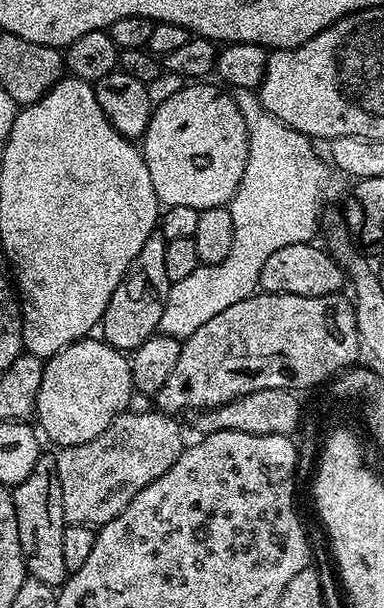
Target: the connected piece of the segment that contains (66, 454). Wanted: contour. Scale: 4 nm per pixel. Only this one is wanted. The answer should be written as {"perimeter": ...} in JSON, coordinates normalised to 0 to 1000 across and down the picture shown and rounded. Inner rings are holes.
{"perimeter":[[[326,676],[234,729],[164,734],[143,747],[161,840],[185,863],[258,867],[286,860],[391,794],[443,775],[484,737],[458,692],[414,676]]]}

